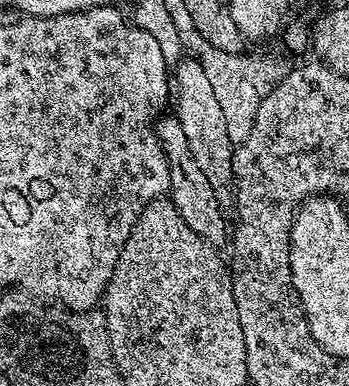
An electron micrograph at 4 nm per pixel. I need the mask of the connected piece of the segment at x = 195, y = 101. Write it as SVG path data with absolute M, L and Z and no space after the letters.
M194 58L180 59L174 65L173 115L181 122L181 130L185 130L185 139L189 141L189 150L193 150L193 158L197 158L197 166L201 166L201 174L209 178L209 186L213 186L220 202L230 201L235 183L231 161L233 145L225 130L225 118L221 115L217 94L213 94L213 85Z

